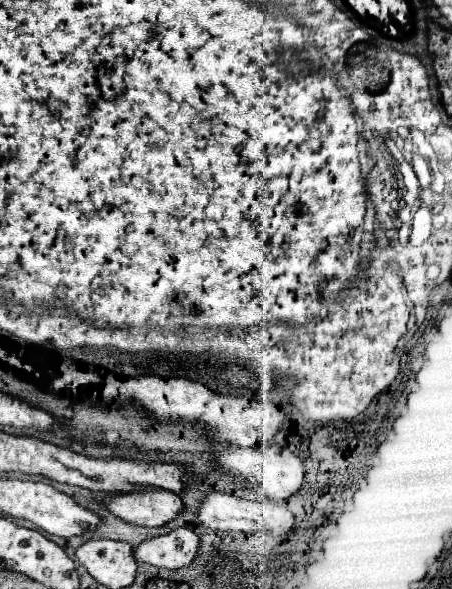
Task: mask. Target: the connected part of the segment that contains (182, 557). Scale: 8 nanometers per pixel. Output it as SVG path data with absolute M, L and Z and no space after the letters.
M177 528L171 534L163 534L145 540L135 550L135 558L157 568L179 570L189 566L199 552L199 536L191 528Z

